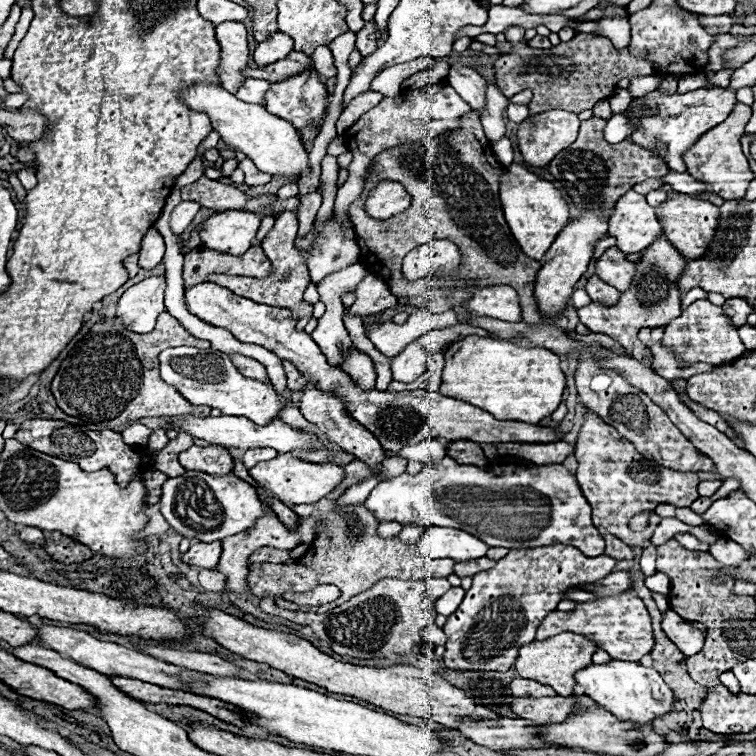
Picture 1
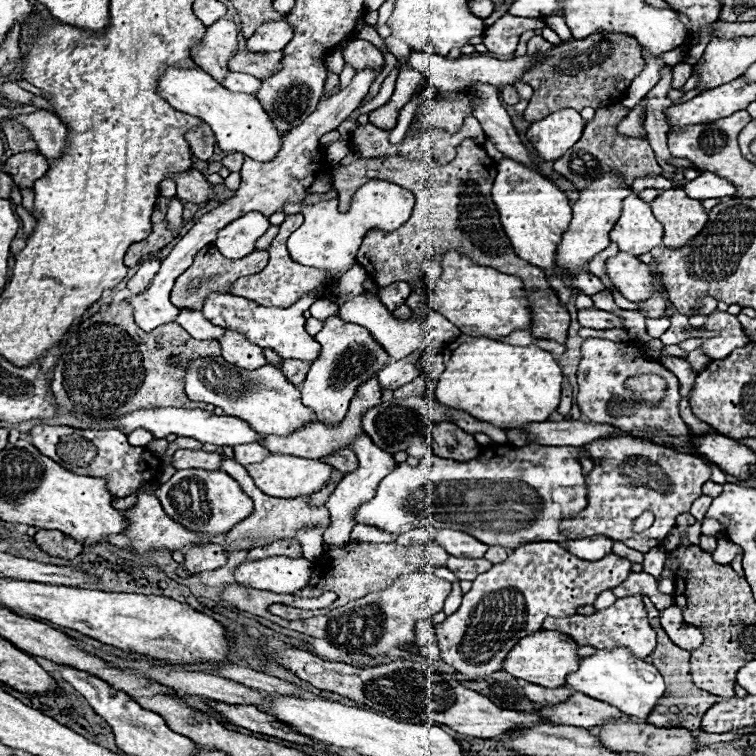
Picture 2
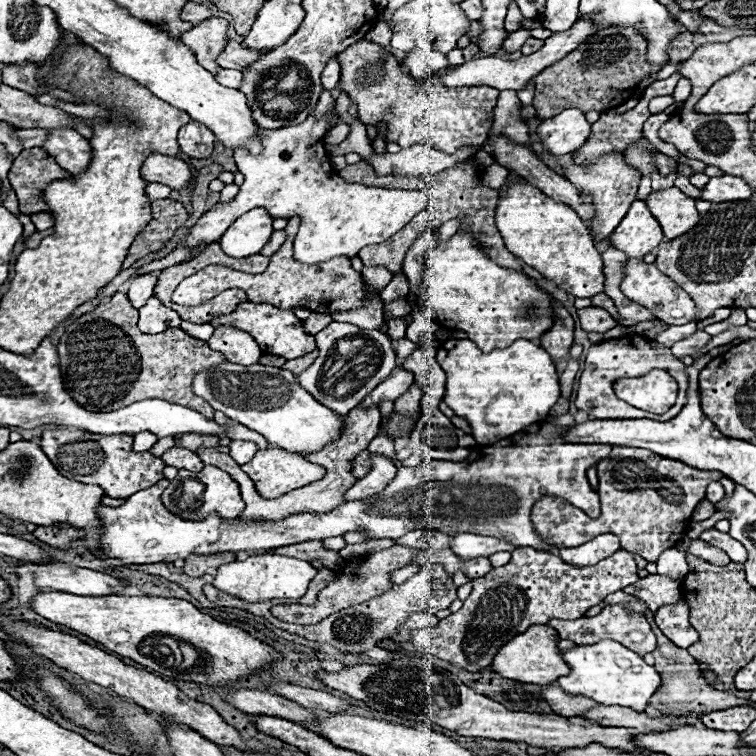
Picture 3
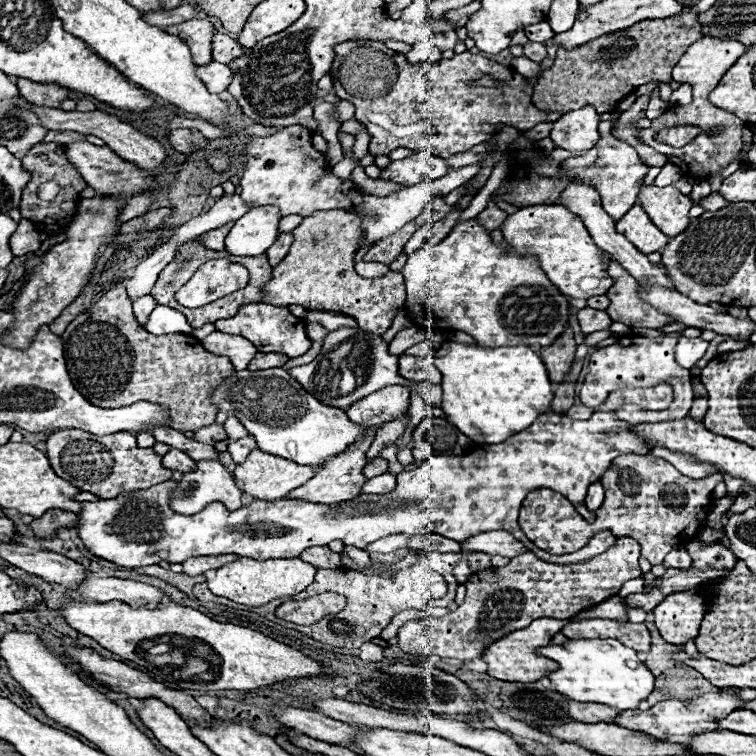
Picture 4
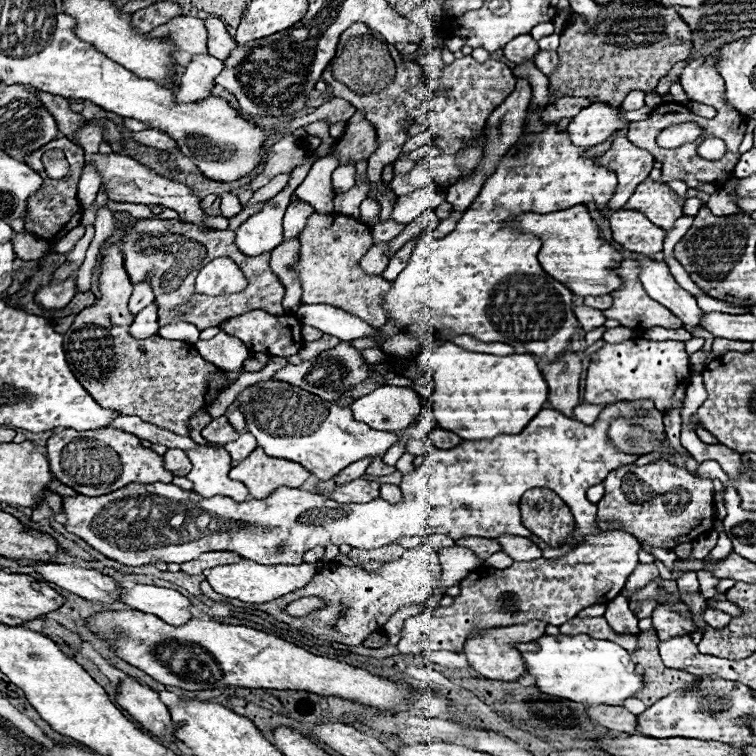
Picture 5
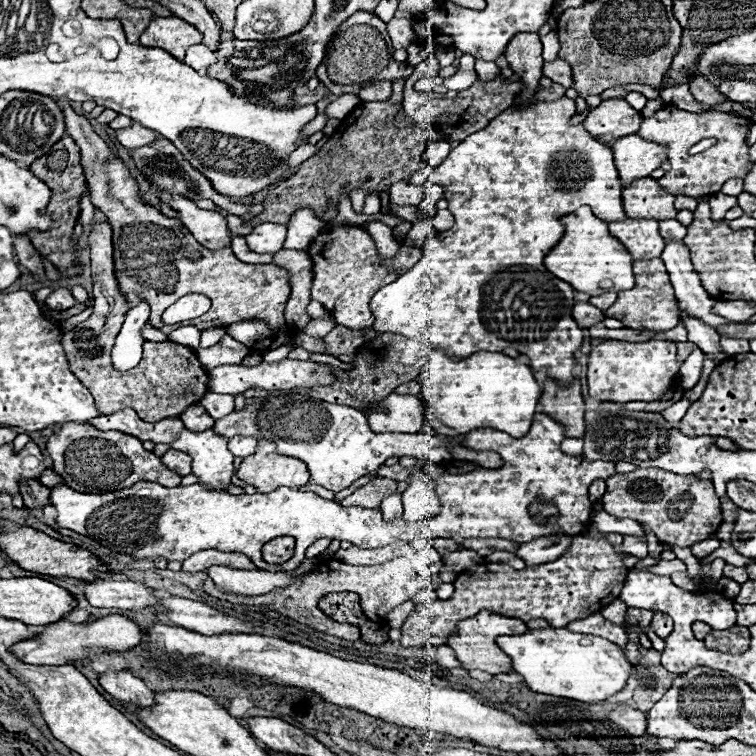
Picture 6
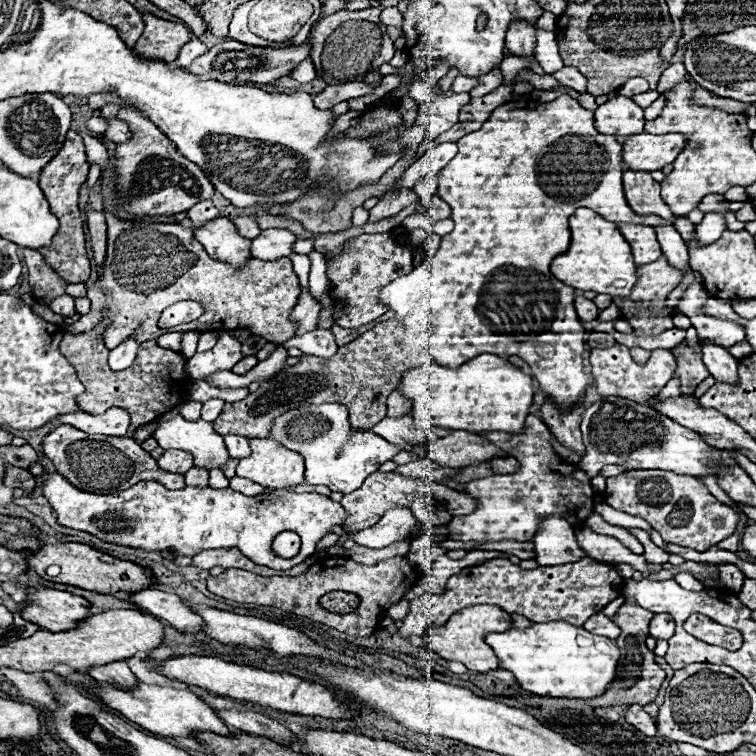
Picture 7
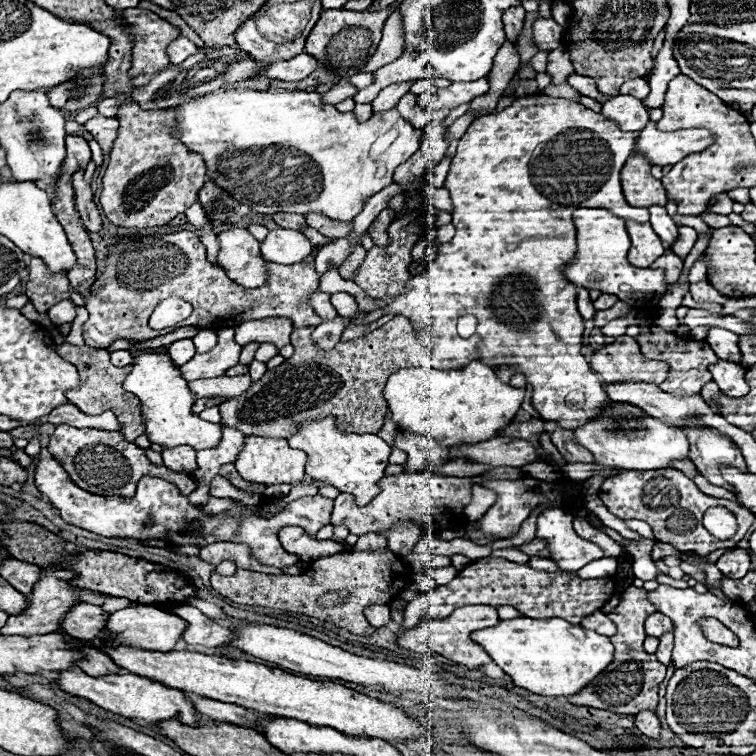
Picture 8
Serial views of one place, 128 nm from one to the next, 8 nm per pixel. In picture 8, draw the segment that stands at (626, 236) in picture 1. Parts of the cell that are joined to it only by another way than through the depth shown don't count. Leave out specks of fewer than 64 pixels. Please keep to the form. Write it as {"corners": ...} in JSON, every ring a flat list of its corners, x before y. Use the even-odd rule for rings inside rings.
{"corners":[[626,222,628,234,632,238,632,246,628,252,628,262,634,264,636,268,648,268,654,260,658,260,658,256,664,254,662,242,658,240,658,236,652,232,648,222]]}

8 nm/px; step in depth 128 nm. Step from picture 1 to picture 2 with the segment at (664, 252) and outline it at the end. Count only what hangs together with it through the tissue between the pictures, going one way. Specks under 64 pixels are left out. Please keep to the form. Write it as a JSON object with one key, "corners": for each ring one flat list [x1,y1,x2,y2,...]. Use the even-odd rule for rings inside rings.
{"corners":[[654,292,648,302,640,304,640,310,648,312,650,318,662,318,666,312,666,292],[596,308,578,310,578,322,582,324,582,328,594,328,594,330,608,330,622,326,622,320,618,316]]}

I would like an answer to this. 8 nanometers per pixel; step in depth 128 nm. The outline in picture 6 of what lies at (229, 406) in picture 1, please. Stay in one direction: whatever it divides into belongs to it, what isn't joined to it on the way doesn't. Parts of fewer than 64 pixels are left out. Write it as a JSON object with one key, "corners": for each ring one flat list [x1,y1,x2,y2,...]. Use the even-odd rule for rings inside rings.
{"corners":[[280,396,274,398,270,402,264,404,262,412,258,414,258,428,262,438,274,442,278,446,278,452,284,456,294,456,302,462,306,462,308,472,310,472,310,480,314,484,320,484,328,490,340,492,348,486,352,486,358,478,376,472,388,458,392,456,412,456,418,460,426,460,432,464,448,464,452,460,452,454,448,452,448,444,462,444,466,440,466,436,440,436,440,434,376,434,368,428,366,416,364,412,350,408,350,406,342,406,342,404,328,404,324,400,316,400,316,398,308,398,308,396]]}

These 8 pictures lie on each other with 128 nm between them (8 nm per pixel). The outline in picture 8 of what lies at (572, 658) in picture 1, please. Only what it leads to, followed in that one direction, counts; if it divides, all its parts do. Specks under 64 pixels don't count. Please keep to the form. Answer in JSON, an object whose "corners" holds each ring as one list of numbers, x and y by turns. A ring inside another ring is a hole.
{"corners":[[474,605,458,607,446,620,430,620,430,616,426,616,426,620,422,620,422,624,410,628,410,630,402,630,402,634,396,638,396,642,402,648,426,654,426,652,438,652,442,656,446,656,448,660,456,662,456,664,464,664,470,670,488,664,490,656,486,652,482,652,482,648,478,644,474,644,468,636,474,630,480,628,488,628,488,626,496,626,500,622,496,608,488,605]]}

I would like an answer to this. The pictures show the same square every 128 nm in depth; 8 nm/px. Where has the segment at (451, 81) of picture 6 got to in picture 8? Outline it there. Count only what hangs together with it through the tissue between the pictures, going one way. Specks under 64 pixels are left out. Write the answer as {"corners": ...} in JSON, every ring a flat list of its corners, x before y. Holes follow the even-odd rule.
{"corners":[[488,78,474,80,474,82,454,82,448,88,440,88,434,94,420,94,418,108,428,112,440,110,440,108,458,108,460,104,466,104,476,96,486,94,488,88,490,88]]}

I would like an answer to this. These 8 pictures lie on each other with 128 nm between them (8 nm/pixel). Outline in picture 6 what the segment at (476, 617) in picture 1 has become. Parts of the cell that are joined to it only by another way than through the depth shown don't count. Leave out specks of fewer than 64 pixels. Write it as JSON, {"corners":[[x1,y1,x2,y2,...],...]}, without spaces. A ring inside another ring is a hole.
{"corners":[[574,536,572,548,568,550,568,554,564,554,562,558,548,562,548,564,526,566,524,570,514,570,508,564,490,564,490,562,478,564,478,566,458,574,458,578,454,580,454,594,448,600,436,600,430,604,416,604,416,608,410,612,410,616,402,624,402,640,400,642,404,646,416,646,416,648,422,648,426,644,442,646,442,644,446,644,448,636,456,630,456,624,460,620,466,620,466,618,478,614,480,610,494,610,502,616,520,618,524,622,534,620,534,618,542,618,554,628,564,628,574,620,582,620,584,616,600,612,602,608,606,608,610,602,614,602,620,596,620,590,622,590,626,574,628,574,628,568,624,566,626,556,628,554,624,554,620,548,612,546,604,538]]}

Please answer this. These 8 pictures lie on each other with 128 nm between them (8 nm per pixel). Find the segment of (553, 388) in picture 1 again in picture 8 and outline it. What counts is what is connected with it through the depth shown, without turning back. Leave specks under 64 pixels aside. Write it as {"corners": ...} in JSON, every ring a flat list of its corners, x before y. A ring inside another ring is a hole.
{"corners":[[480,360,466,364,462,370,436,370,432,366,400,368,390,374,384,386,384,400,392,412,392,420,400,430,426,434,444,448,454,444,474,444,488,440,512,422,520,410,524,388,512,388,500,382,494,370]]}

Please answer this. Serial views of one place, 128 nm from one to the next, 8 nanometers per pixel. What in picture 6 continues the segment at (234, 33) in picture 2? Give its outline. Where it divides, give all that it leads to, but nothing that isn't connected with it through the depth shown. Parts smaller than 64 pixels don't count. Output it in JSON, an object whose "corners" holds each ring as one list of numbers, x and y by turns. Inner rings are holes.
{"corners":[[154,18,140,36,142,46,156,46,170,52,176,60,184,60,186,48,200,44,202,34,180,18]]}

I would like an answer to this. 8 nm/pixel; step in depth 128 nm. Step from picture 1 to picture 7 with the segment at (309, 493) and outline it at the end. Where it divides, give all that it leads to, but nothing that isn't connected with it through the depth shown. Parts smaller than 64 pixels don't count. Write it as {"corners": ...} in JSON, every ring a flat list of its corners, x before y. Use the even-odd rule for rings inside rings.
{"corners":[[250,438,252,454,242,458,236,476,248,478,264,488,280,490,304,482,304,458,270,438]]}

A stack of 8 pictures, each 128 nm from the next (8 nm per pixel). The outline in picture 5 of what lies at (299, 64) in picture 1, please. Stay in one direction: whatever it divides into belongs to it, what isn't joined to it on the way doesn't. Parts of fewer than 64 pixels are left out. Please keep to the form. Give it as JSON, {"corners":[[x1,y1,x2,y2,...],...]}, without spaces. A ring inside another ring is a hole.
{"corners":[[206,18,204,24,208,30,208,52,212,56,216,56,218,60,224,60,232,52,232,48,236,46,236,42,228,34,226,24,220,22,218,18]]}

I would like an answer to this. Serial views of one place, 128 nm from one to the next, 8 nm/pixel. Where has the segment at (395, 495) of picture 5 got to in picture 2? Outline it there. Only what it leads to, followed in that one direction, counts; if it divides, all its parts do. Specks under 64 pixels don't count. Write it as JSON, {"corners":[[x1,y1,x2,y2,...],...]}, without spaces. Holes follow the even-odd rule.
{"corners":[[362,436,360,440,356,440,354,444,350,444,350,450,354,450,354,452,358,454,360,466,358,466,358,470,350,472,346,478,342,478,342,482,338,484,338,492,340,492,340,494,334,494,334,492,332,492,330,498,328,498,328,502,326,502,326,508,330,510,330,516,332,516,332,524,330,524,330,528,326,528,326,532,324,532,324,536,322,536,322,540,324,540,322,546,324,546,324,548,338,548,338,544,348,544,348,542,350,542,350,530,352,530,352,526,354,526,354,522,352,522,354,510,356,510,362,502,372,500,372,496,374,496,380,480,382,480,388,472,392,472,392,470,396,468,394,456,392,456,390,452,384,452,384,450,380,450,378,446,374,446,368,436]]}

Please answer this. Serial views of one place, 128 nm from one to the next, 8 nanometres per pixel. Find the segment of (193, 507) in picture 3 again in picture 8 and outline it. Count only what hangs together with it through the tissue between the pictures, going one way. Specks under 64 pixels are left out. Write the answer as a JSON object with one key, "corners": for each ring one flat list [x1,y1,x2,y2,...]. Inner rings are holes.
{"corners":[[130,350,130,354,134,358,134,366,128,378,124,380,124,388,136,394,142,402,142,416,150,442,160,444,164,448,188,444,196,450,218,446,222,438,222,426,206,422,192,412,196,396,190,392,188,382,180,376,180,368,172,362,168,350]]}

